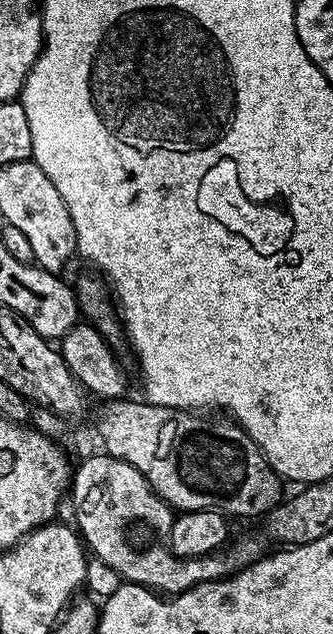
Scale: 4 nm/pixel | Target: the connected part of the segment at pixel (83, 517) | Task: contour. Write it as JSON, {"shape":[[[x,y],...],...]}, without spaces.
{"shape":[[[105,454],[90,455],[79,464],[79,468],[75,467],[72,472],[77,531],[85,547],[100,562],[118,572],[123,581],[142,584],[158,594],[177,594],[206,580],[224,580],[262,559],[264,549],[254,536],[235,539],[225,550],[209,556],[187,558],[175,555],[168,543],[175,509],[151,490],[140,470]]]}

